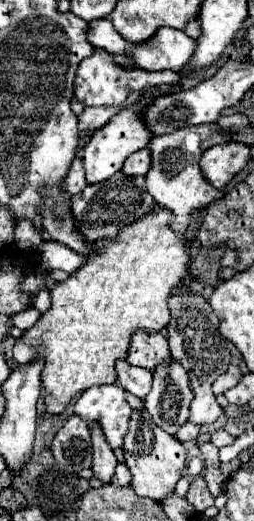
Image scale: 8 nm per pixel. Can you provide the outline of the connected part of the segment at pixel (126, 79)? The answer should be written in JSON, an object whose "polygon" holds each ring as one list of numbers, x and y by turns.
{"polygon":[[95,49,95,53,81,61,75,77,75,99,79,99,87,107,105,107,105,105,121,105,127,95,135,89,147,87,147,85,165,85,165,83,177,83,179,73,175,71,143,71,143,69,123,69,119,67,111,55,105,49]]}

